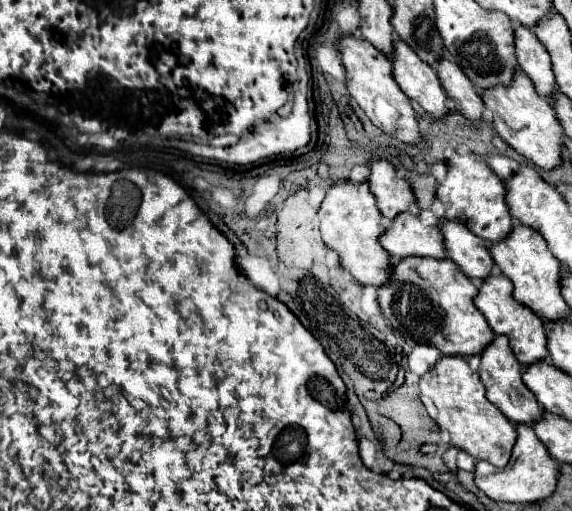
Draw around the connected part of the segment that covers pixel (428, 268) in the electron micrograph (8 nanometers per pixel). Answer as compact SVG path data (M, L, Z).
M405 257L391 263L389 283L377 289L381 313L393 329L407 329L409 335L415 337L415 343L433 345L443 351L443 355L477 355L489 345L489 341L493 341L493 329L473 305L475 295L477 287L473 281L461 273L449 257Z

